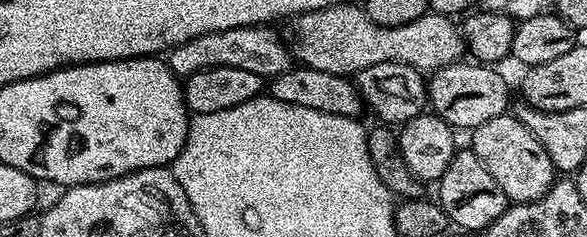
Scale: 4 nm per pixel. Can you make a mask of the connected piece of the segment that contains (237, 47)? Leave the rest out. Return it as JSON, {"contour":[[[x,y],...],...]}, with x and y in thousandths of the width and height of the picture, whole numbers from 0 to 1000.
{"contour":[[[433,110],[339,143],[339,160],[325,160],[286,207],[288,291],[303,329],[366,278],[400,278],[405,295],[428,295],[428,312],[441,312],[446,329],[474,321],[496,283],[496,224],[487,173],[480,156],[477,169],[462,122],[463,114],[458,110]]]}

